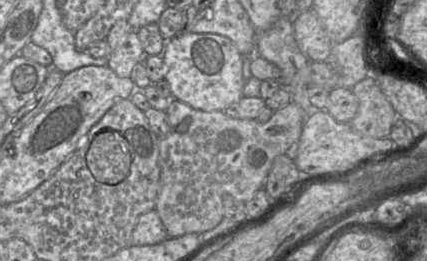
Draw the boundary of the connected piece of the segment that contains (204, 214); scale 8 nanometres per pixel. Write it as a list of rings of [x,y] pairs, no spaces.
[[[173,98],[165,113],[170,131],[159,138],[160,187],[154,209],[160,216],[168,238],[188,233],[200,234],[216,227],[224,218],[224,194],[230,194],[244,203],[249,201],[258,190],[264,188],[274,159],[295,147],[306,120],[306,112],[292,101],[275,110],[265,123],[259,123],[256,119],[234,119],[223,111],[205,112]]]

